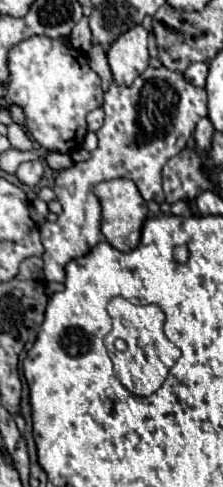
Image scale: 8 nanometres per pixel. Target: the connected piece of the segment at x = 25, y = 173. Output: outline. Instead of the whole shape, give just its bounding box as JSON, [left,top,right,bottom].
[16,161,42,187]

